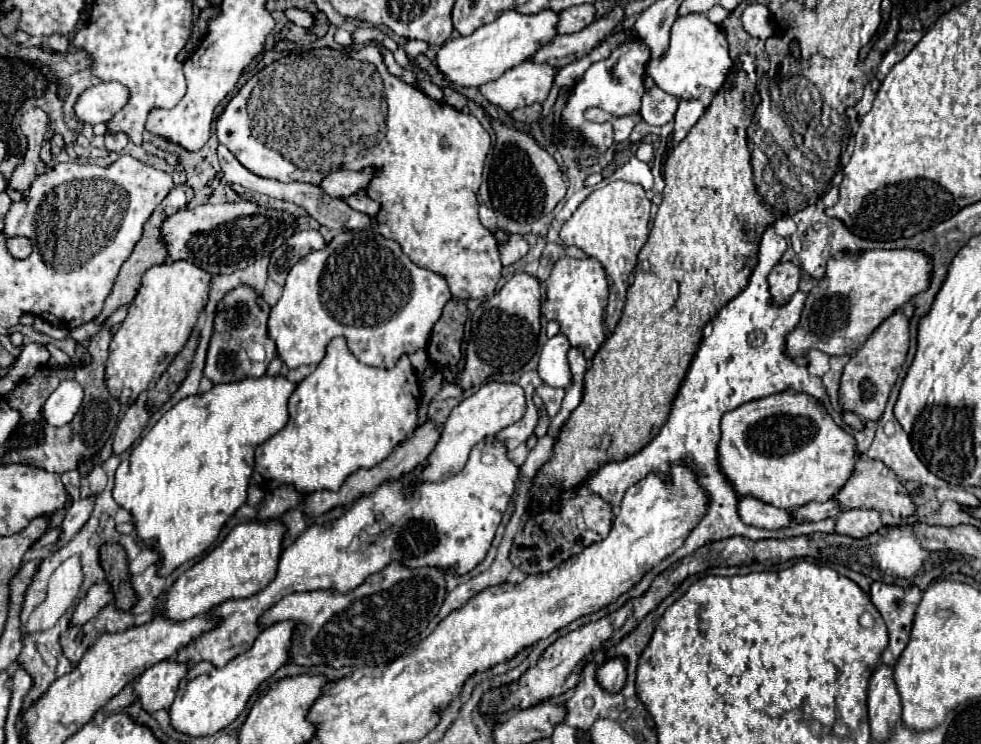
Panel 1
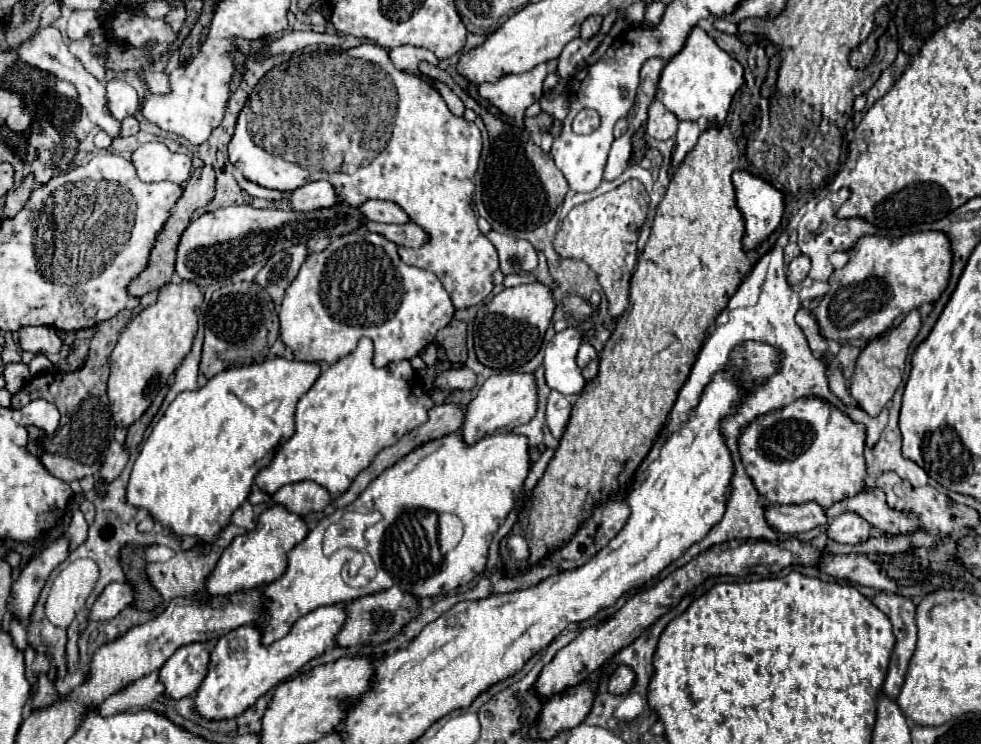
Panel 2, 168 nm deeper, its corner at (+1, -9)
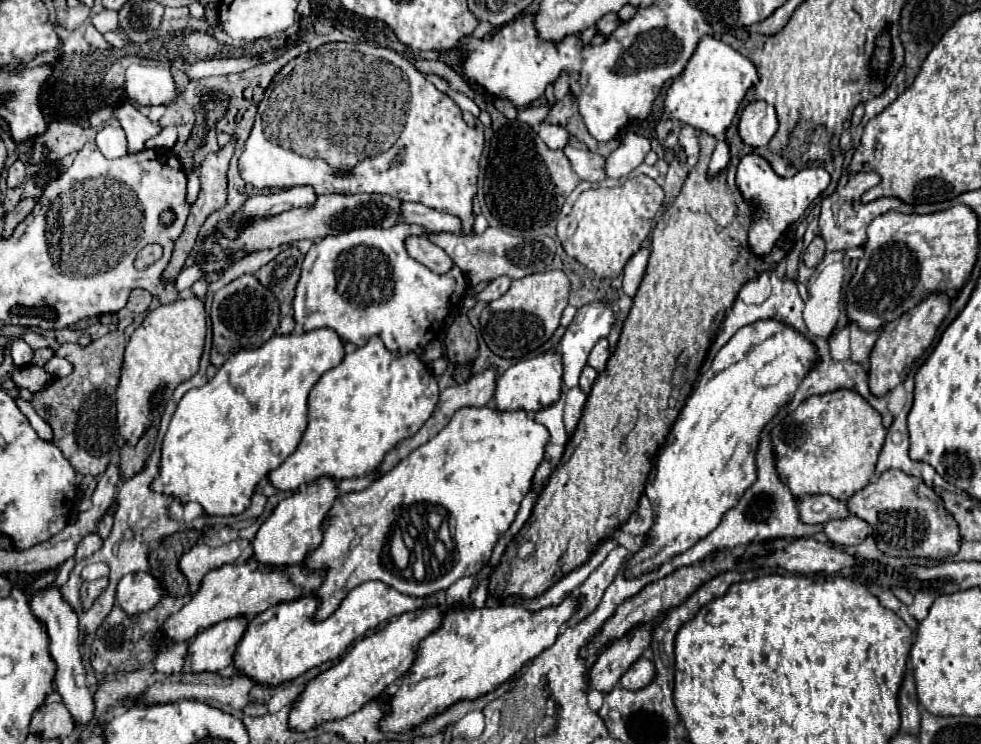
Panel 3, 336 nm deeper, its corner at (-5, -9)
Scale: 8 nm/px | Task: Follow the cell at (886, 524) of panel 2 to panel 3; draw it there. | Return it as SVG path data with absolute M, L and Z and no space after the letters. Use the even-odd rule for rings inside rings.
M900 470L884 472L878 482L870 482L864 490L856 492L846 506L854 516L864 518L872 526L874 538L880 542L878 550L888 556L924 556L942 560L954 556L960 548L958 524L944 510L942 500L920 478L908 476Z

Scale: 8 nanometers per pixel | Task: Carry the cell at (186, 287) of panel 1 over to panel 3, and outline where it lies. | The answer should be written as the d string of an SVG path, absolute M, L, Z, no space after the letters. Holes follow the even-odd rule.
M196 296L178 298L148 312L142 324L134 330L124 350L122 376L116 392L118 432L128 444L136 444L150 424L160 422L160 416L174 388L198 372L198 362L206 338L204 302Z

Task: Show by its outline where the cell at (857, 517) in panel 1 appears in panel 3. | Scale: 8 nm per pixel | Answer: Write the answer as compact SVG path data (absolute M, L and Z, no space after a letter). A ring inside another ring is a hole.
M850 514L844 520L830 520L824 526L824 532L838 546L854 546L860 544L866 536L870 536L872 528L866 520Z

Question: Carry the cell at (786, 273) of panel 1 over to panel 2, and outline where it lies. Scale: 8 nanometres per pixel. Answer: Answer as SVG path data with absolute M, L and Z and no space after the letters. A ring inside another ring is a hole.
M804 254L796 256L796 258L790 262L788 272L786 272L786 274L788 274L788 282L790 282L790 284L802 282L802 280L808 276L808 270L810 270L810 258L804 256Z

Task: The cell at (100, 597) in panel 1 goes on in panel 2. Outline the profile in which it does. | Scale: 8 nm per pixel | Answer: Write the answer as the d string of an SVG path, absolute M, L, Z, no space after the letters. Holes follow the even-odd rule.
M112 582L104 588L92 606L90 620L112 620L134 602L134 590L128 582Z

